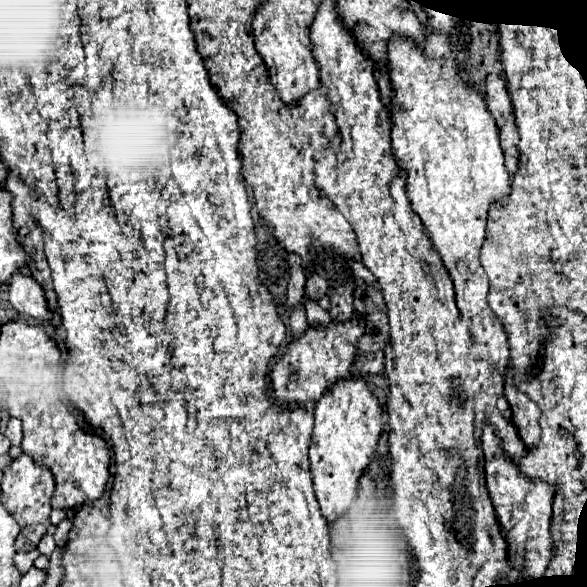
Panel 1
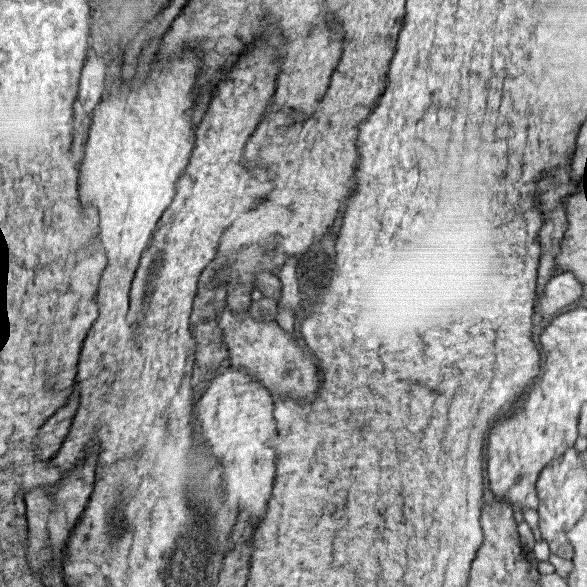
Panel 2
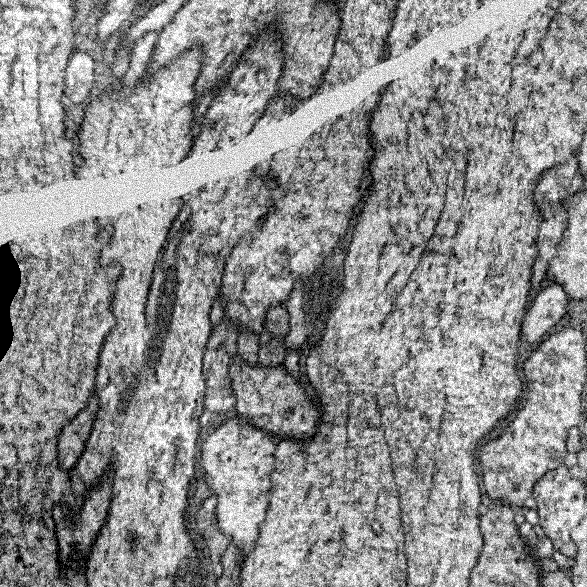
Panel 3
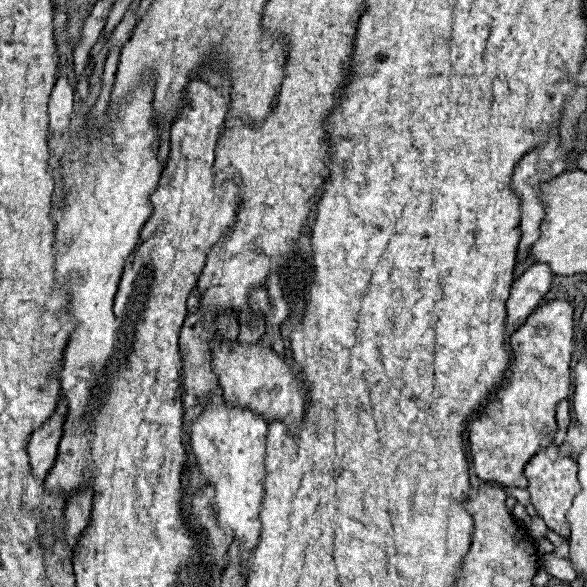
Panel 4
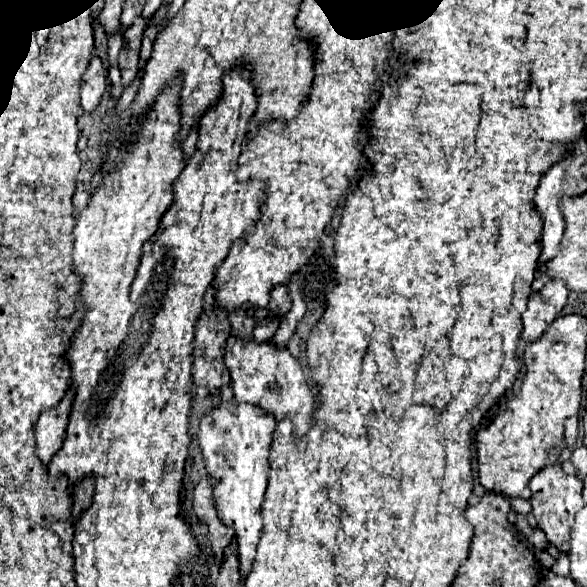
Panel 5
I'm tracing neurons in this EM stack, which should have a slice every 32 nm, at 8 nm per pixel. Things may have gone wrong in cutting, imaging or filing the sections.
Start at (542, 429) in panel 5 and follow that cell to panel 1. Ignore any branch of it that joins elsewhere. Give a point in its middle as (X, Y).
(27, 360)

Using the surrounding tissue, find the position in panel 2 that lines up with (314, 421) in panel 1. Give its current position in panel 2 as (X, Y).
(271, 407)

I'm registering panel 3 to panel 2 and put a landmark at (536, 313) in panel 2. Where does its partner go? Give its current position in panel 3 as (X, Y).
(523, 337)

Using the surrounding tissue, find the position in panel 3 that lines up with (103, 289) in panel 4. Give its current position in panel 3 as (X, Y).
(136, 289)

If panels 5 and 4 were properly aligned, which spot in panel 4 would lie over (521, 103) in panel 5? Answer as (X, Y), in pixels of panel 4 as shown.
(490, 91)

